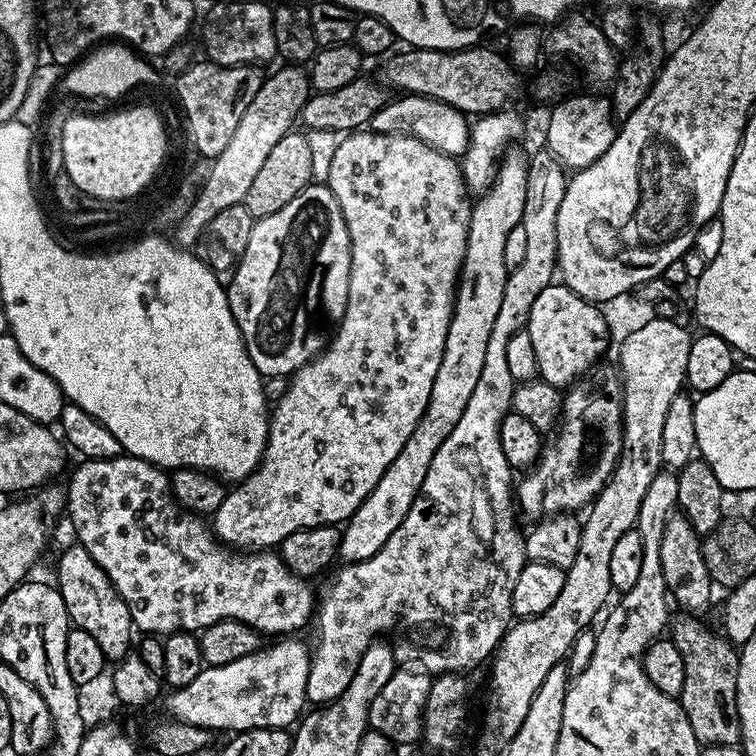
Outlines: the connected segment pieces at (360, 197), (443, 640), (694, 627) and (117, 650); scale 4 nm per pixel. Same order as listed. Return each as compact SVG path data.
M357 130L347 133L337 143L334 154L330 158L330 174L326 183L334 194L334 198L338 198L338 206L342 206L342 218L346 218L346 230L350 230L352 257L350 258L350 294L346 302L346 314L342 314L342 322L336 325L324 351L311 364L304 364L292 373L288 389L271 409L268 441L264 447L260 465L256 467L256 471L239 481L233 487L236 488L233 492L232 489L225 491L222 506L218 506L218 510L211 517L210 527L216 533L216 539L221 544L227 544L228 547L237 550L272 550L287 536L303 528L327 524L340 526L351 520L358 506L366 502L370 490L378 486L378 478L386 474L390 462L398 458L402 446L406 446L406 438L414 434L430 402L430 390L434 390L434 378L438 374L438 366L442 366L442 350L446 346L446 330L450 330L452 303L456 300L456 285L460 282L460 267L466 254L466 238L474 203L457 157L442 154L434 150L434 146L426 146L426 142L413 136Z
M550 154L543 155L534 158L532 156L528 162L526 204L524 204L524 214L521 223L526 233L526 258L519 266L511 269L508 273L506 291L502 293L502 307L498 310L494 327L490 330L490 343L486 346L486 358L482 365L482 375L478 377L478 382L474 386L474 394L470 394L470 402L466 402L466 410L462 410L462 418L458 418L458 426L454 426L454 430L450 430L446 442L442 442L442 446L438 446L438 454L434 454L434 458L430 462L430 470L426 470L426 478L422 482L420 493L417 494L410 506L410 514L406 514L406 518L402 518L402 526L398 526L398 530L394 530L394 534L390 534L390 538L386 538L386 546L382 546L382 550L378 550L378 554L374 554L370 558L345 563L343 565L344 569L333 578L332 585L328 588L328 593L325 596L321 595L319 597L318 611L314 616L316 648L314 644L310 652L310 672L306 678L306 694L313 705L323 706L331 704L333 700L338 699L346 690L346 686L350 686L350 678L354 678L354 674L358 670L358 662L362 662L362 654L366 654L368 647L379 637L376 635L379 632L386 631L387 628L394 627L395 624L397 630L402 635L408 636L407 659L409 661L420 663L431 674L443 674L446 672L464 674L467 673L467 668L472 668L475 664L482 663L484 659L485 663L495 653L496 648L500 644L500 639L504 637L513 623L512 599L514 598L514 582L518 582L518 574L522 574L526 557L524 555L525 533L523 531L519 532L516 529L518 508L514 503L514 479L512 480L514 469L506 462L506 454L502 454L502 442L500 441L500 427L512 407L512 395L516 393L517 386L517 381L510 378L510 369L508 369L506 359L506 346L509 345L510 338L514 338L514 334L527 329L530 310L534 306L538 294L542 294L542 290L546 290L546 286L554 283L554 277L558 272L556 266L556 255L558 254L557 218L568 181L566 170Z
M696 614L673 615L670 620L670 639L678 646L678 654L682 654L682 663L686 669L686 678L682 682L679 702L686 718L690 718L690 730L694 730L694 738L702 746L719 746L722 744L739 745L740 719L738 718L738 666L740 653L731 640L725 638L719 631L711 632L700 621Z
M72 542L56 564L54 584L60 589L62 602L66 602L69 621L75 627L86 630L86 634L90 634L97 640L105 661L119 662L133 651L134 625L130 618L130 610L126 602L122 602L106 570L102 570L102 566L98 566L98 562L90 558L90 550L86 550L79 542Z

